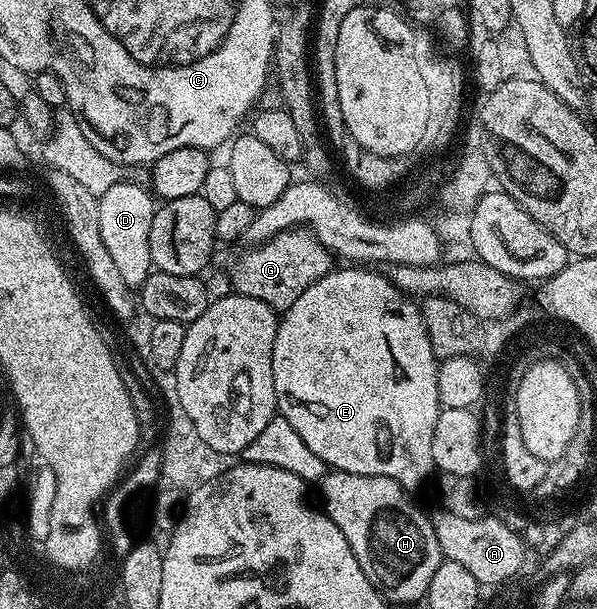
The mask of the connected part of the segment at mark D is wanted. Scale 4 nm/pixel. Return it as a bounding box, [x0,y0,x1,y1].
[98,179,156,287]

